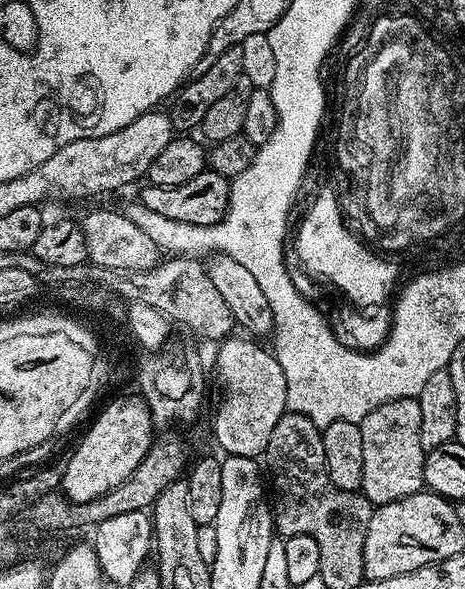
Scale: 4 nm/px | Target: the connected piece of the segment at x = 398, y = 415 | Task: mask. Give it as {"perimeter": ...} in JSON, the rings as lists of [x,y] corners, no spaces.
{"perimeter":[[[402,398],[401,400],[383,402],[377,408],[373,408],[373,412],[369,412],[363,417],[363,421],[359,423],[359,427],[361,428],[361,445],[363,455],[365,456],[365,468],[361,476],[361,492],[370,500],[372,507],[393,504],[393,500],[405,500],[405,496],[413,496],[414,494],[420,493],[424,489],[423,477],[425,476],[427,451],[423,449],[423,445],[421,444],[421,404],[418,398]]]}

